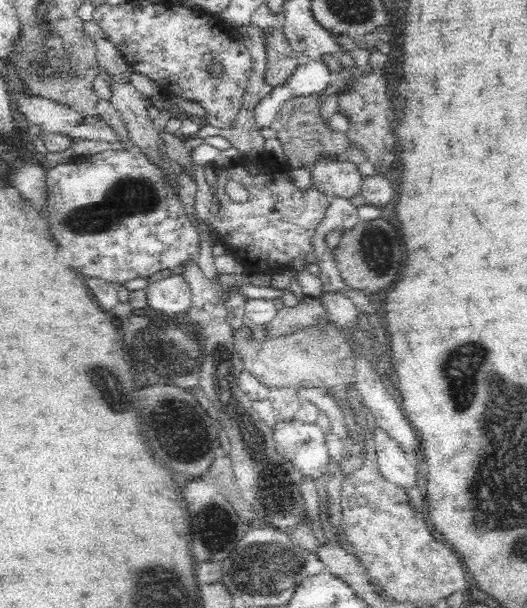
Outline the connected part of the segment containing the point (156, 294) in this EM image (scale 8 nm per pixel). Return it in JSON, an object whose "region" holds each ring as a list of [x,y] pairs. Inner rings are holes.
{"region":[[[184,273],[170,274],[150,282],[146,287],[146,295],[148,305],[170,315],[188,312],[192,307],[192,288]]]}

